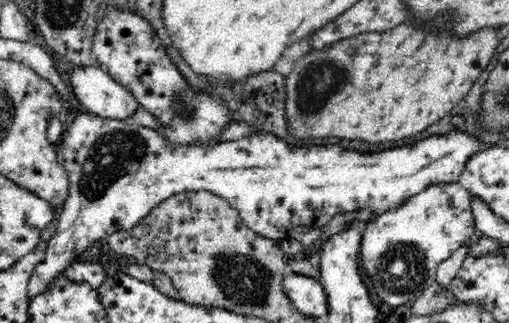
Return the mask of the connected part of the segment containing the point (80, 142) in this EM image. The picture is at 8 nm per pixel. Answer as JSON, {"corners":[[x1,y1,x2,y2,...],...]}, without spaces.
{"corners":[[80,112,74,119,72,125,63,131,60,137,60,143,58,143,58,151,56,151,56,159,62,165,62,168,66,170,68,175,68,191,67,199,64,200,62,205,62,217,58,219,57,229,54,235,47,241,46,245,46,256,43,259,43,263,36,264,34,271,31,272,30,281,27,283,27,301,32,303,38,295,48,293,50,287,53,287,56,277,60,276,70,266,74,266,78,262,74,262,76,255,82,255,94,241,98,239,104,239,104,237,110,237,112,234,129,230,131,227,139,225,146,217,148,217,150,210,156,207,163,200,168,199,172,195,177,195,179,192,188,191,206,191,212,194,218,195,235,209,239,211,239,216,243,219,244,224,250,227,250,229,258,235,267,237,268,239,275,239,281,241,286,238,287,234,294,229,296,226,308,226,311,228,321,228,323,225,328,225,332,221,332,217,336,215,345,214,346,211,354,211,355,208,368,209,372,211,373,216,382,215,383,212,388,211,390,208,398,207,406,199,410,199,414,195,425,191,430,185,437,185,438,183,455,183,459,182,459,178,463,169,466,166,468,160,472,155,479,153,484,146,482,142,478,142,474,136,466,134,464,132,451,132,442,136,428,137,423,141,417,142,408,147,401,147,400,149,388,149,382,151,382,153,370,153,370,155,362,155,362,153,356,153,356,151,342,151,340,147,324,147,324,145,318,145,318,143,304,143,295,145,294,149,288,147,284,141,280,141,280,137,274,136,274,133,258,132,252,133,250,136,239,137,236,140,230,142,222,142,217,146,182,146,174,147,164,142,163,137,155,130,148,127,143,127,140,124,136,124,128,120,114,120,99,117,90,112]]}

